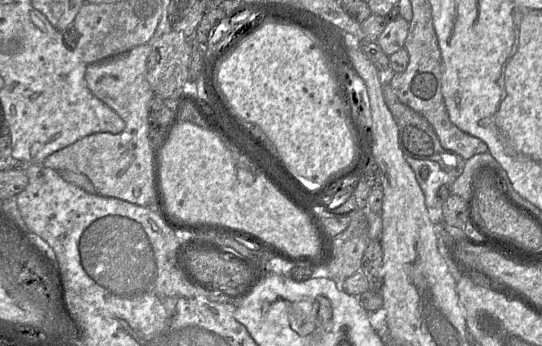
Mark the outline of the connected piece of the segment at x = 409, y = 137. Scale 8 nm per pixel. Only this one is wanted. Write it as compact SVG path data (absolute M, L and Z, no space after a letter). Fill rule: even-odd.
M384 76L383 98L397 124L399 130L399 143L405 156L435 161L439 163L445 171L453 174L455 177L459 177L465 168L466 160L459 154L442 147L432 125L425 117L399 100L397 94L388 83L387 76Z

